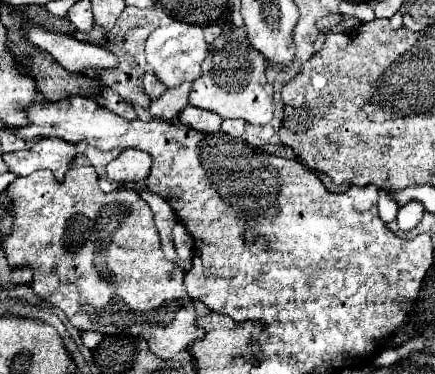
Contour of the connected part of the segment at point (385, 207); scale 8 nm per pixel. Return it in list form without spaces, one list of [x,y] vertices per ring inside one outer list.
[[[384,200],[380,202],[380,220],[382,222],[392,222],[396,220],[396,214],[398,214],[398,206],[392,202],[392,200]]]

